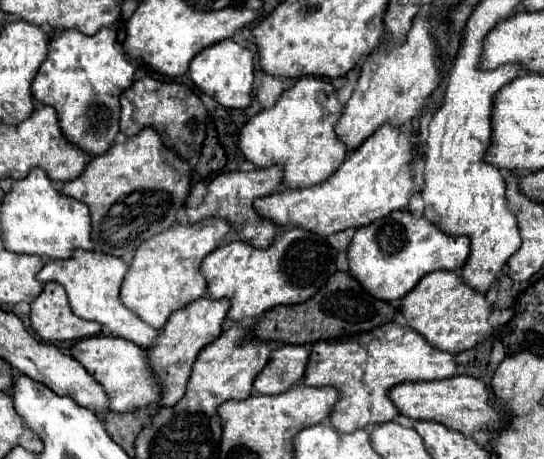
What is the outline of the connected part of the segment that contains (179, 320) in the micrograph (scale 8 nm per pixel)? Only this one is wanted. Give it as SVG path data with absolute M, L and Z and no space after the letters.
M205 296L205 298L197 298L197 300L189 302L187 306L175 310L169 316L161 336L151 346L151 350L147 350L149 362L153 362L153 370L157 370L157 374L161 374L161 378L165 378L165 398L161 398L161 406L173 406L173 402L183 398L187 380L191 376L193 362L195 362L197 354L201 352L201 348L207 346L209 342L213 342L213 338L217 338L217 334L221 334L221 326L223 326L223 320L227 318L227 310L229 310L227 298L213 300L213 298Z

